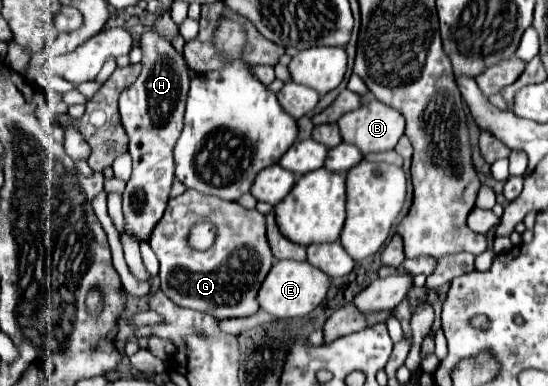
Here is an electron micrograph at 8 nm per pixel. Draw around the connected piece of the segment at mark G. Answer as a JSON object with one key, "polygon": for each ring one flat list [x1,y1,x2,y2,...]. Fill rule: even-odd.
{"polygon":[[190,189,168,201,164,217,152,231,150,247,160,261,160,289,176,305,210,313,216,319,248,317,258,311,256,295,274,263,274,255,266,239,266,219,256,209,250,209,248,223,248,209,242,205],[202,217,218,227,216,243,208,251,192,251,186,241,188,229]]}

